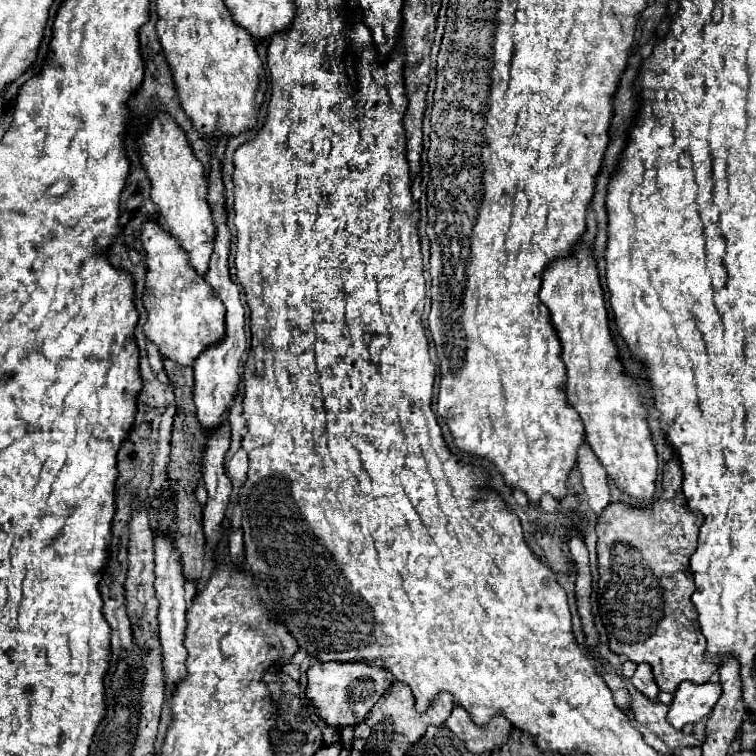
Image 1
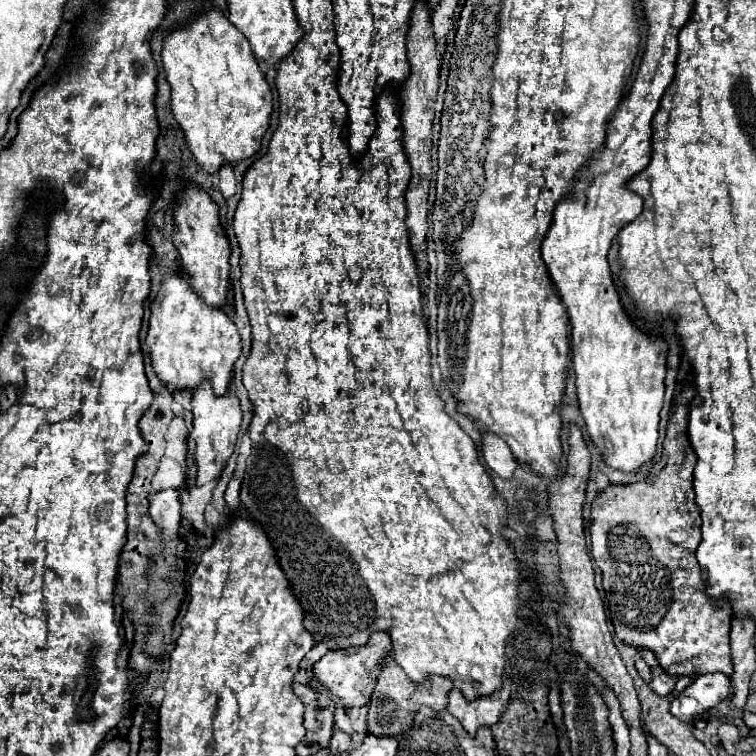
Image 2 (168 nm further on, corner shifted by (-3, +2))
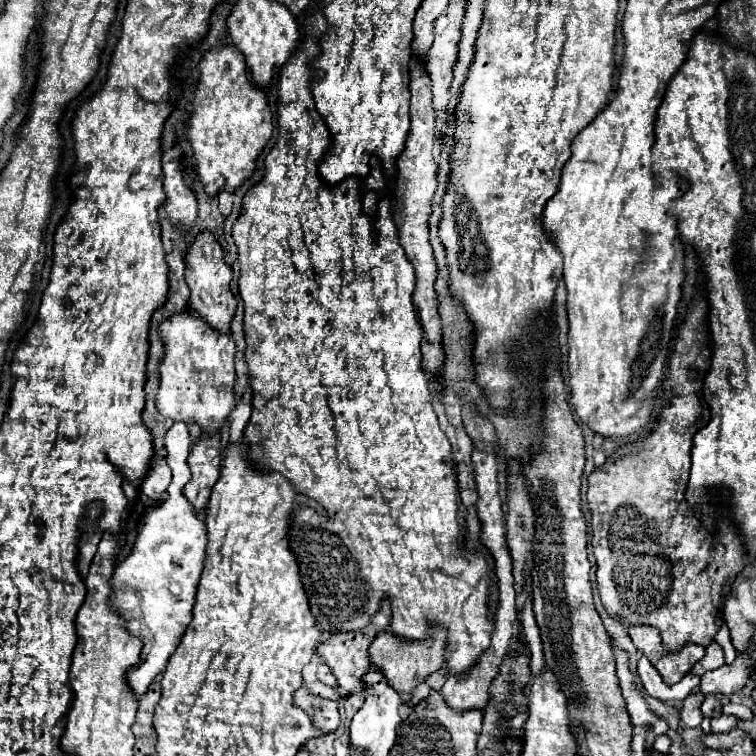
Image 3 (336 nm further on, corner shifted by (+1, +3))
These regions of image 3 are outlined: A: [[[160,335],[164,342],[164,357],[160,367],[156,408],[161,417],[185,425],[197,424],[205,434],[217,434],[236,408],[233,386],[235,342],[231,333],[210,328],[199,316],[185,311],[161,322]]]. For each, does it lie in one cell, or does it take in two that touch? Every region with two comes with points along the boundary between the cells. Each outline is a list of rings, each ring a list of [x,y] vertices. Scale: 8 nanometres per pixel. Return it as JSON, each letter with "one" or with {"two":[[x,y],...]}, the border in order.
{"A":"one"}

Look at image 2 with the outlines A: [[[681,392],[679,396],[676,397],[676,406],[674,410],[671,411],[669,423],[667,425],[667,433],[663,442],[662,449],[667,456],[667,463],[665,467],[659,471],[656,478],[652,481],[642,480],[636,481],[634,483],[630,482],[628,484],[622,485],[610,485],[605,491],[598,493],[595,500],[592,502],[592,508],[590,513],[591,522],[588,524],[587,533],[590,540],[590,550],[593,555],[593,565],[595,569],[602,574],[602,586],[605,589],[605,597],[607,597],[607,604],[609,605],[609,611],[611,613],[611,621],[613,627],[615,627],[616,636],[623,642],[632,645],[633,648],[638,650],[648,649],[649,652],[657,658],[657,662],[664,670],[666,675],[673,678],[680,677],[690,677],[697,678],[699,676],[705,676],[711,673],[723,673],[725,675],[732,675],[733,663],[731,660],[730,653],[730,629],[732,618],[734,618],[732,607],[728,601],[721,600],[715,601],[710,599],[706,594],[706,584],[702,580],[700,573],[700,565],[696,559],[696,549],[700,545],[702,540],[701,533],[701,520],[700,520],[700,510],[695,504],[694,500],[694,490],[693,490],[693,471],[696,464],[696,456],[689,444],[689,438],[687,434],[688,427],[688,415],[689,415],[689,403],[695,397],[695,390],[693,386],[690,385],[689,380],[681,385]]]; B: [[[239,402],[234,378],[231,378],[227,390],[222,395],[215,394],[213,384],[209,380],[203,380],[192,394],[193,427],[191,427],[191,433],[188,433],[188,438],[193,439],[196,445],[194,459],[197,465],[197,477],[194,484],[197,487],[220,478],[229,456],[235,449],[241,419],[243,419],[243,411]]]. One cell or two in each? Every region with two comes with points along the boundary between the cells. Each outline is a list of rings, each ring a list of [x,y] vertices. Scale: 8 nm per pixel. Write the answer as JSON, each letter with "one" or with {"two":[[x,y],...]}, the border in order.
{"A":"one","B":"one"}

